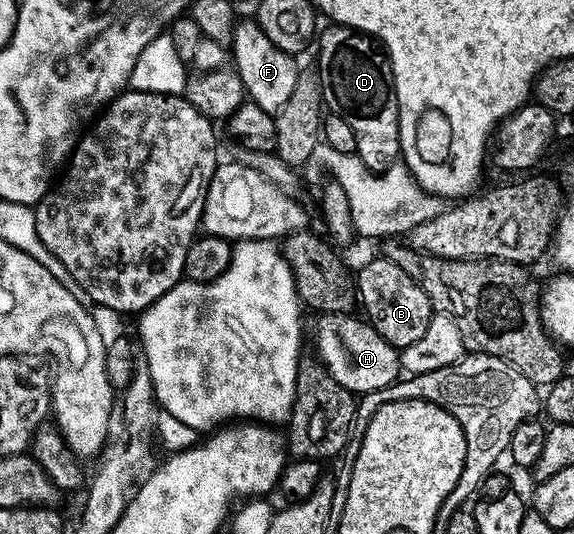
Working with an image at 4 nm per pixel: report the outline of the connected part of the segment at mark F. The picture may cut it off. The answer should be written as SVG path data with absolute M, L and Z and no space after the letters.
M239 19L235 23L232 67L240 74L240 78L244 82L249 103L260 106L260 110L265 112L277 114L284 106L284 102L288 102L292 90L296 90L300 69L294 63L296 63L295 57L280 50L272 42L272 38L268 38L268 34L264 34L264 30L260 30L257 19Z

